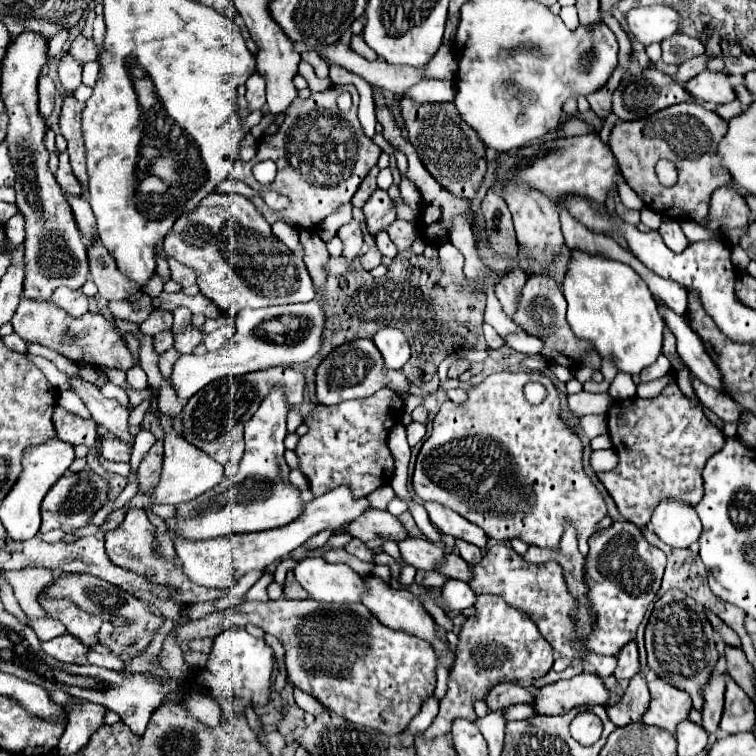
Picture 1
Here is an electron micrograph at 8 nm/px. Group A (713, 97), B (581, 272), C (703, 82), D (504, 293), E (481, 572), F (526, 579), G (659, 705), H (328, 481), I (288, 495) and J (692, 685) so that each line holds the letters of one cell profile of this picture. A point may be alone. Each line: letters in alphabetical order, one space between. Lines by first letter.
A C
B
D
E F
G
H
I
J

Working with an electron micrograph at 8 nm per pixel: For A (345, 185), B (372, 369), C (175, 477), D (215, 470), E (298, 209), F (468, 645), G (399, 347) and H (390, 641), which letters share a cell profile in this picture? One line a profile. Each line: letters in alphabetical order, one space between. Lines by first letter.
A E
B
C D
F
G
H

